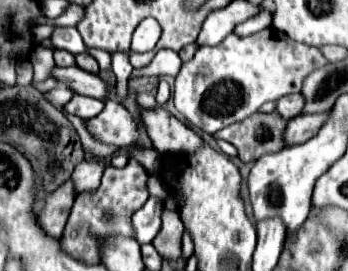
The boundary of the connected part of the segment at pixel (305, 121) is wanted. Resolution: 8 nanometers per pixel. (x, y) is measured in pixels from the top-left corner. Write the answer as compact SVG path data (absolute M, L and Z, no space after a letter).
M331 109L315 115L297 115L295 119L289 119L285 129L285 145L297 145L305 143L307 139L315 137L319 127L323 127L323 121L331 117Z

